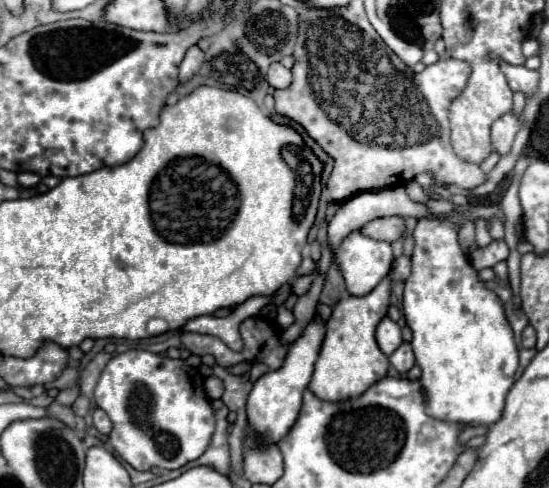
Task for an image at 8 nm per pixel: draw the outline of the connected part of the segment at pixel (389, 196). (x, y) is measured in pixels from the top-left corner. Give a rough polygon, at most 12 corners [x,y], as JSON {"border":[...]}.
{"border":[[404,187],[344,201],[328,225],[334,249],[378,217],[432,217]]}

